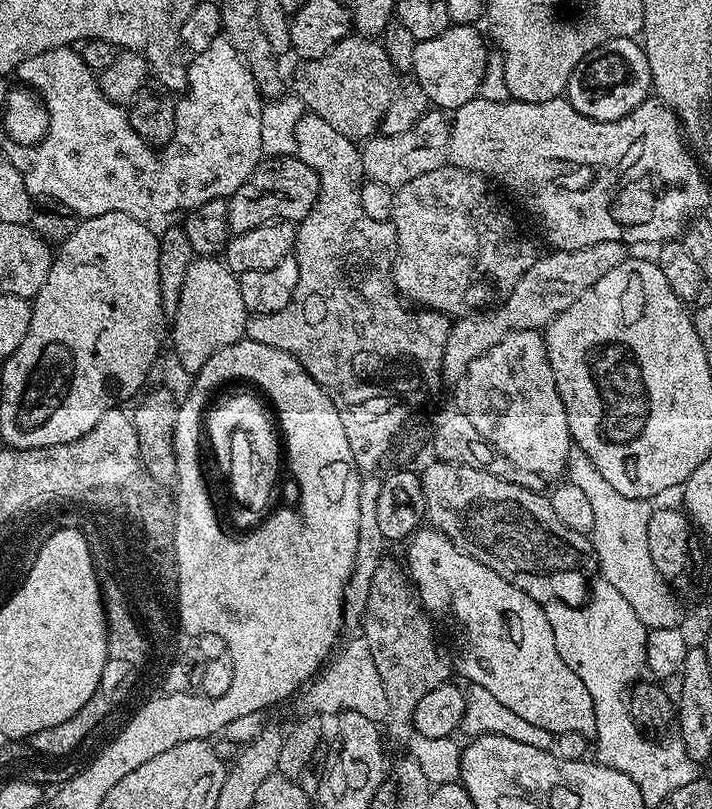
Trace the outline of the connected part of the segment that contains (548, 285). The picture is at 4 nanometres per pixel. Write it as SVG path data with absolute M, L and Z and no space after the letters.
M598 242L582 250L569 252L552 250L549 253L549 256L541 255L537 258L534 266L530 266L530 270L522 274L522 278L518 280L518 286L499 307L484 314L489 316L479 317L481 320L477 322L476 328L472 328L471 315L461 316L453 323L444 351L442 376L445 381L463 381L470 362L486 354L486 350L490 350L490 346L498 343L506 333L547 329L553 318L562 314L562 310L574 306L574 302L578 302L578 298L582 298L582 294L586 294L586 290L590 290L590 286L594 286L594 282L598 282L602 274L614 270L614 266L618 266L630 256L629 249L618 242Z

